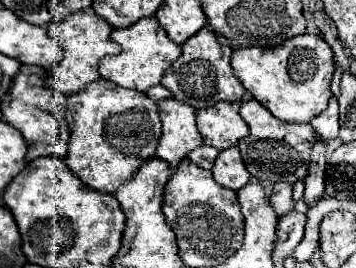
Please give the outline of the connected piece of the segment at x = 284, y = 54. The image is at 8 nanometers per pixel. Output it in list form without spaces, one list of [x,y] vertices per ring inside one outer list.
[[[315,34],[295,36],[275,48],[233,50],[231,68],[247,92],[283,122],[311,122],[325,110],[325,104],[333,96],[333,52]]]

